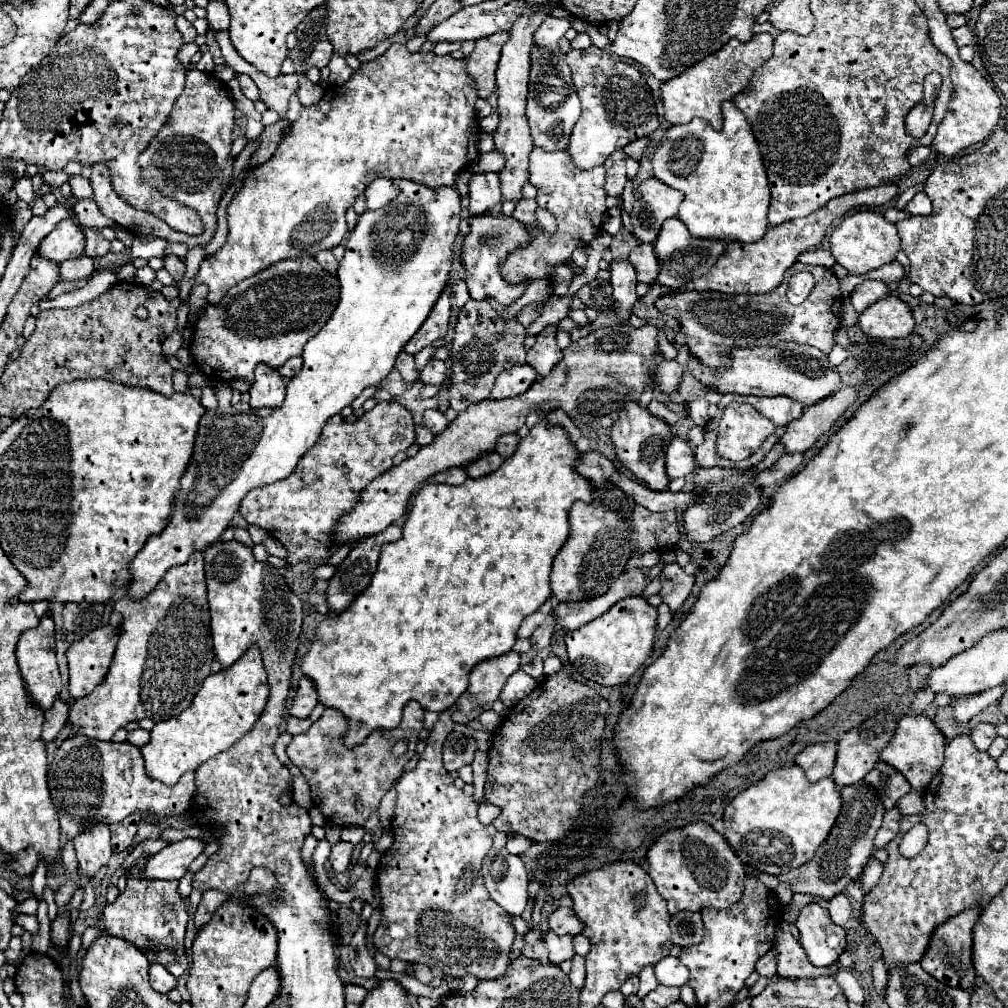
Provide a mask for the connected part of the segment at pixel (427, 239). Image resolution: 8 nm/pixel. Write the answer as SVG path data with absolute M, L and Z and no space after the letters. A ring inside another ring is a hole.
M393 179L393 183L401 189L399 197L383 209L365 211L359 217L357 227L351 231L345 257L337 269L337 277L341 281L341 301L323 329L305 345L301 355L303 369L299 375L295 375L295 379L289 381L283 405L275 409L251 409L247 403L235 403L229 409L209 409L201 417L191 461L181 477L181 489L175 493L171 521L161 531L161 535L151 537L131 561L131 581L127 585L127 595L133 601L147 597L163 579L163 575L171 567L183 565L193 551L203 551L215 543L229 527L241 499L251 489L289 477L301 457L319 441L327 419L351 405L363 389L379 385L391 373L395 357L419 331L429 311L437 303L451 273L453 243L457 239L463 213L461 197L453 187L429 189L421 183L405 179Z

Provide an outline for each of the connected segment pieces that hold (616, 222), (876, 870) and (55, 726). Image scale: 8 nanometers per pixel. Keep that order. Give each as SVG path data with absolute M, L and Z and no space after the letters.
M618 197L617 204L608 209L603 220L602 229L611 235L615 235L622 227L621 210L623 209L623 199Z
M871 859L871 861L867 863L861 879L859 879L859 881L861 881L861 887L863 887L863 893L869 893L871 887L877 885L881 873L883 873L883 865L881 865L877 859Z
M55 699L53 707L45 711L45 723L43 723L43 741L55 741L55 737L59 735L65 719L69 715L69 705L63 703L61 699Z

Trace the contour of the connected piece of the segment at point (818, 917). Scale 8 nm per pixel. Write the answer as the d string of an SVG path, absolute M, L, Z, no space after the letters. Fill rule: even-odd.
M819 903L805 905L797 919L799 943L805 949L807 959L815 967L829 967L837 963L839 955L847 947L843 927L835 925L825 907Z

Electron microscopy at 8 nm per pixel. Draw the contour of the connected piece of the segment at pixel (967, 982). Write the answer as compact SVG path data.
M973 907L967 909L955 917L951 917L947 923L943 923L941 927L935 929L933 937L931 937L931 945L925 953L925 959L921 961L921 967L935 977L937 981L951 985L951 987L959 987L959 989L969 989L975 981L975 969L971 963L971 945L973 945L973 923L977 921L981 909Z

